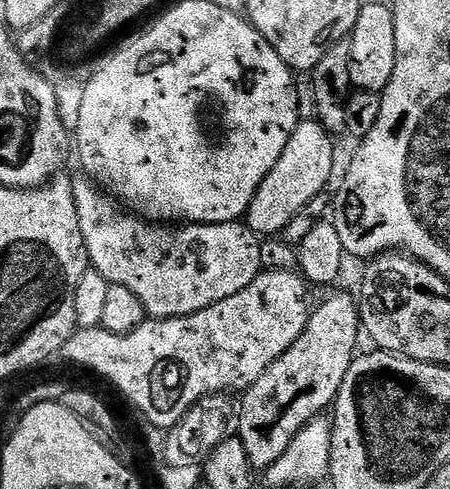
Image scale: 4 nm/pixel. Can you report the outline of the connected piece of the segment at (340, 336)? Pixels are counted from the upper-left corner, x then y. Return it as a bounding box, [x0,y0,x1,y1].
[239,295,362,469]

